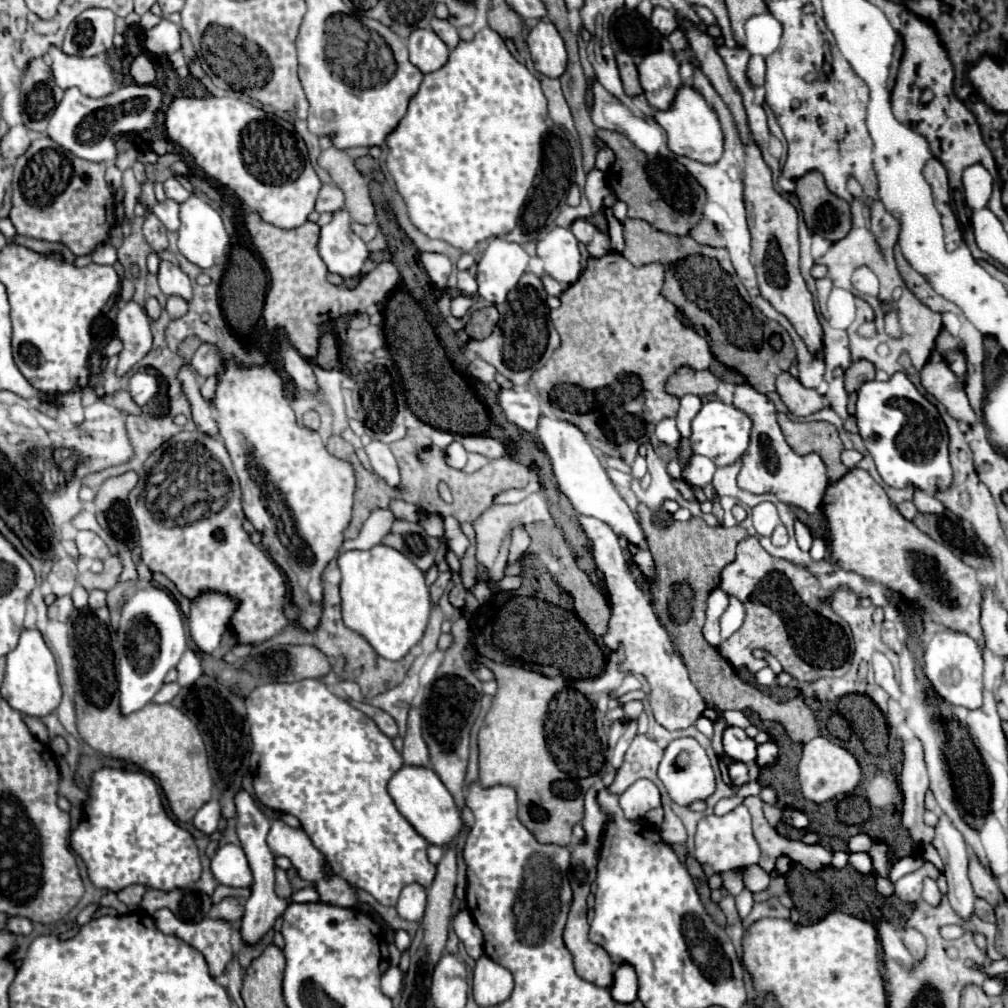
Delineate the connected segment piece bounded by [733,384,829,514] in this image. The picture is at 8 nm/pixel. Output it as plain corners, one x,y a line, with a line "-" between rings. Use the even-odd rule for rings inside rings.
749,384
735,386
733,406
737,410
745,412
753,422
749,448
741,456
743,466
737,476
739,488
749,490
753,494
771,492
779,498
779,502
797,506
805,510
807,514
813,514
821,506
823,492
827,490
827,480
829,480
823,460
817,454
799,456
789,448
789,444
785,442
783,432
777,424
777,410
775,410
773,402
765,394
753,390

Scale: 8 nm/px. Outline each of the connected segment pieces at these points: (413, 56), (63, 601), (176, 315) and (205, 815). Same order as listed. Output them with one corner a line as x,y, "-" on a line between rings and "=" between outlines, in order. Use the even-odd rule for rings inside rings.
415,28
409,34
409,60
423,74
429,74
449,60
449,48
431,28
=
61,596
61,598
57,598
57,600
49,606
49,618
51,618
51,620
65,622
65,620
69,618
71,610
73,610
73,600
71,600
71,596
=
171,296
171,298
167,300
165,310
169,312
169,318
171,318
171,320
179,320
179,318
185,316
185,312
187,312
187,302
185,302
185,300
179,300
179,298
175,298
175,296
=
209,800
207,804
203,804
203,808
195,814
193,824
203,832
203,834
213,834
217,830
221,818
221,804
219,800

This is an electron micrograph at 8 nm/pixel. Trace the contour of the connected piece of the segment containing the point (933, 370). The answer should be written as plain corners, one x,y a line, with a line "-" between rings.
929,360
921,370
921,384
947,408
955,420
967,424
975,422
975,414
965,394
965,384
951,372
945,362

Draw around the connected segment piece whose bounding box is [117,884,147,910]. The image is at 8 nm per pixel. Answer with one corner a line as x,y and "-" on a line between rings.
133,884
133,886
123,888
123,890
117,894
117,898
119,898
123,904
127,904
131,910
135,910
135,908
139,906
141,896
145,894
145,890
147,890
147,888
143,888
143,886
139,886
139,884

